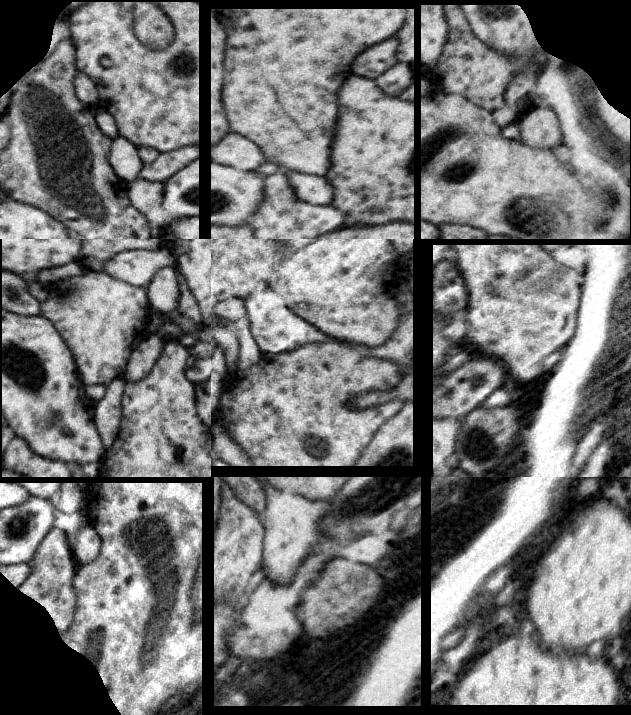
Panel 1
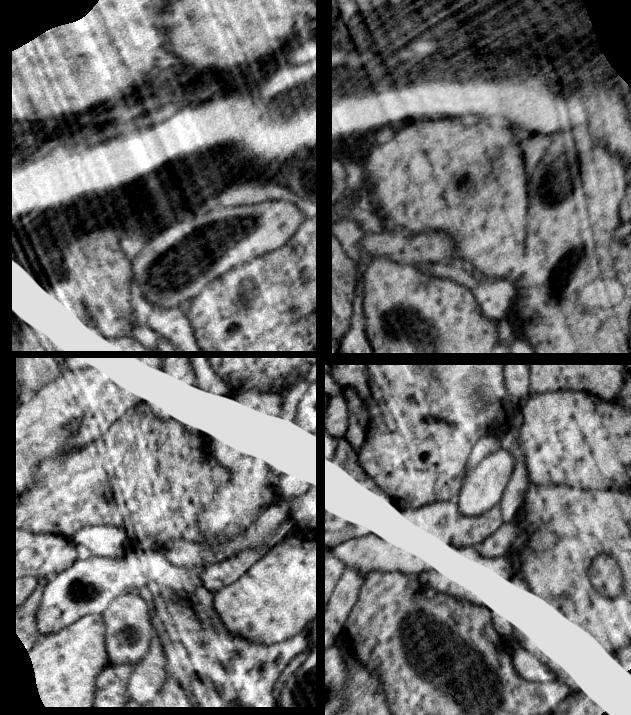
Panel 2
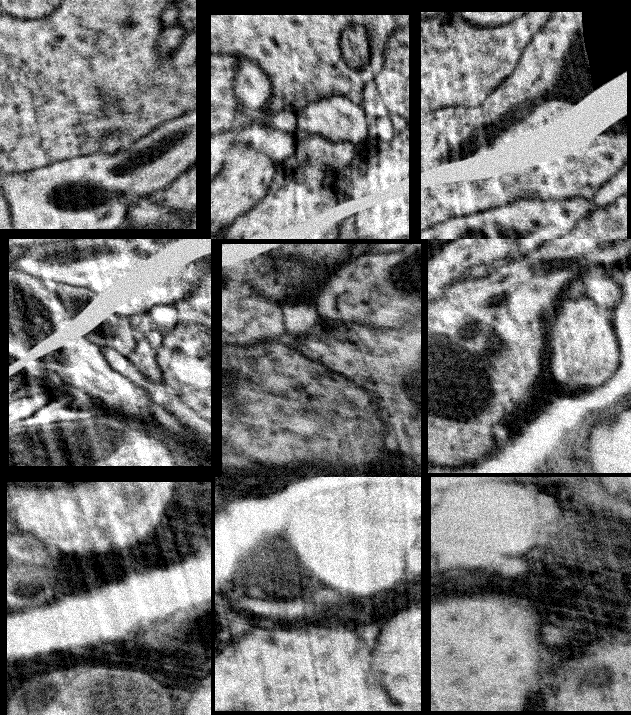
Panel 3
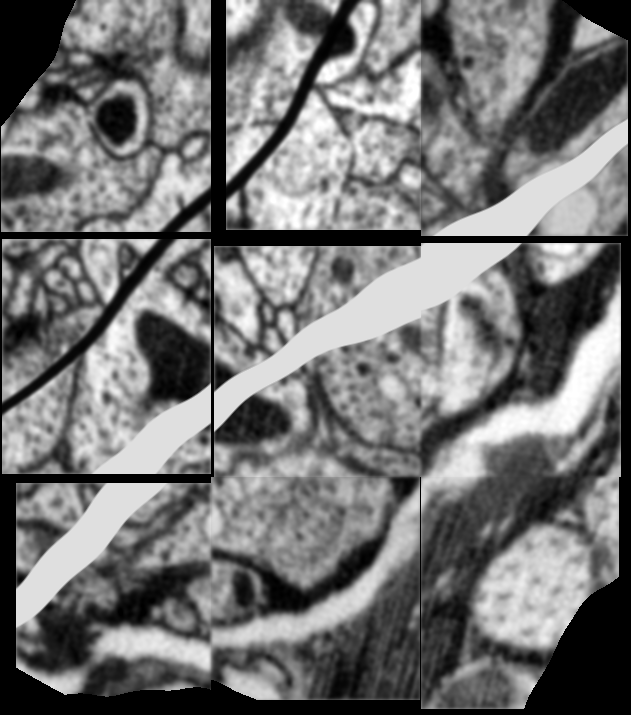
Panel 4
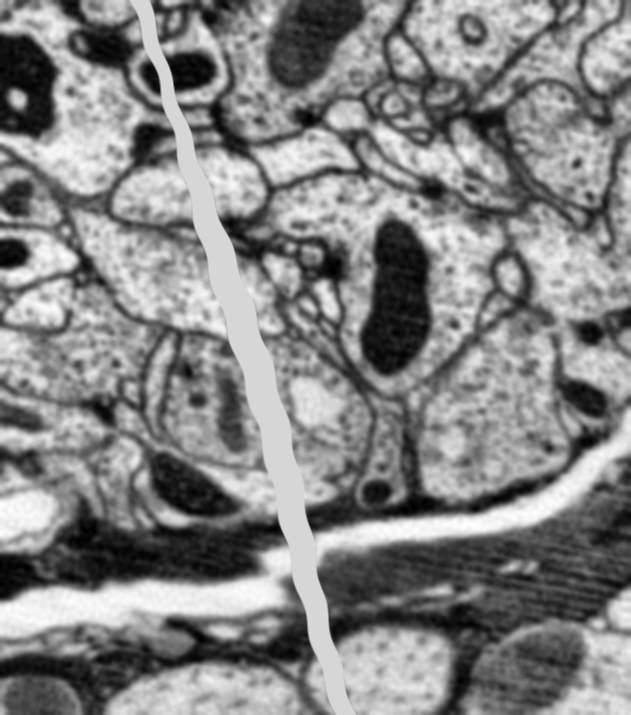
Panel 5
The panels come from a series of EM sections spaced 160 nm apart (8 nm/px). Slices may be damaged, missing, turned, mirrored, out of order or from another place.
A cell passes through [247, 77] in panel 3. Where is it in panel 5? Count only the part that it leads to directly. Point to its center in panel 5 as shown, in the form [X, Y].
[187, 71]

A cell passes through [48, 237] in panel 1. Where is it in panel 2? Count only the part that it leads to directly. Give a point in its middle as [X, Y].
[363, 705]

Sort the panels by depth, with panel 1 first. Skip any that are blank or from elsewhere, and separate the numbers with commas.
1, 2, 5, 4, 3

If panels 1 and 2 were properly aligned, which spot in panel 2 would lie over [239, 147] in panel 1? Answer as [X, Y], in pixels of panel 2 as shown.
[528, 460]

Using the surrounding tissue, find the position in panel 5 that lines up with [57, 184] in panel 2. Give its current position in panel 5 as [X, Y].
[130, 613]

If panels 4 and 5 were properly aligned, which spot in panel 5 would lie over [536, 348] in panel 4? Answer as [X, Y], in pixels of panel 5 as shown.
[171, 532]

